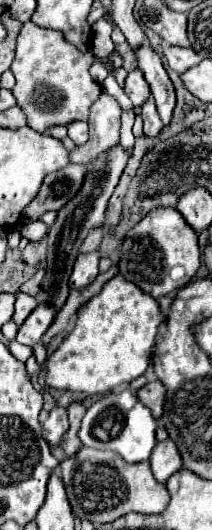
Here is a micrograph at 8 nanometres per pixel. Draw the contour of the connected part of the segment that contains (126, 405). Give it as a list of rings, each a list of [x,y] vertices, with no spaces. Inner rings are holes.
[[[123,389],[121,393],[109,393],[95,401],[79,429],[79,439],[85,447],[93,449],[111,449],[119,453],[127,463],[139,463],[149,459],[153,447],[155,447],[155,429],[157,429],[157,419],[151,415],[151,411],[137,399],[137,395],[131,389]]]

